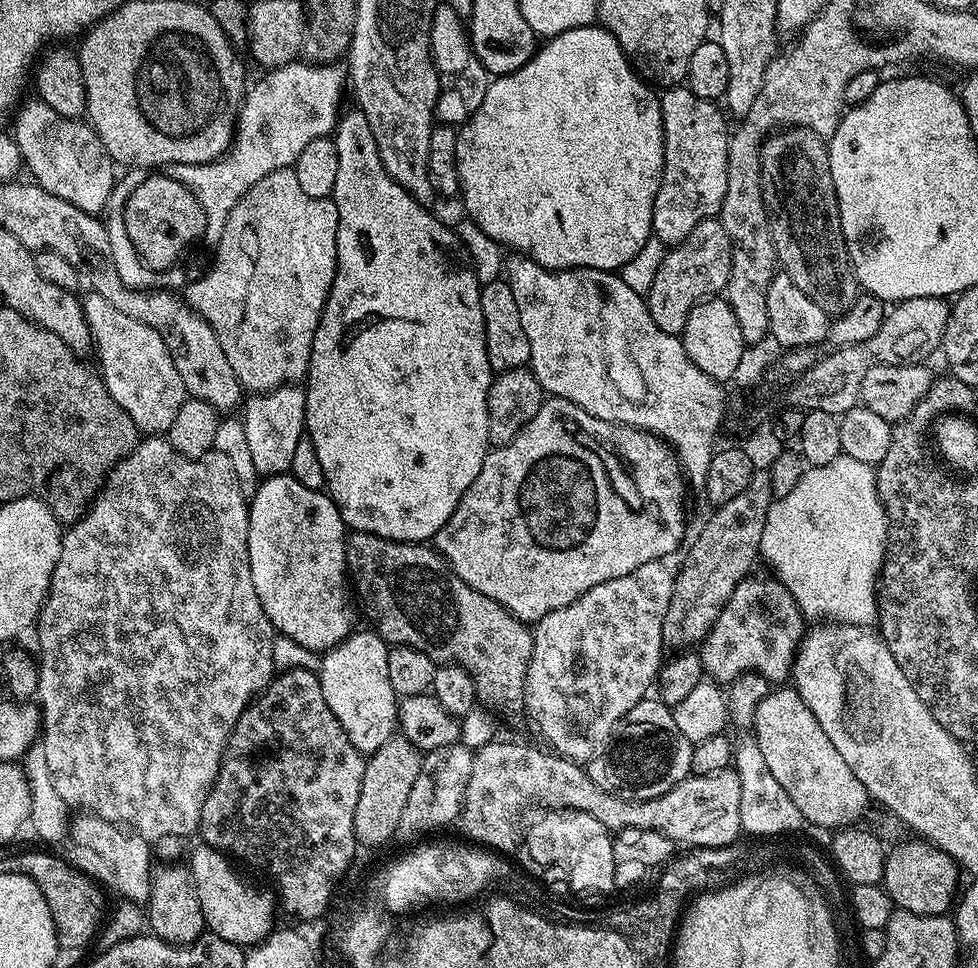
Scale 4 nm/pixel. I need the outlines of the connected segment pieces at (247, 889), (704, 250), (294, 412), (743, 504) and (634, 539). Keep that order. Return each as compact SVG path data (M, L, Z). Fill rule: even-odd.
M199 846L192 852L190 867L198 890L198 902L202 902L205 927L211 935L241 946L258 944L275 927L278 901L271 891L259 892L252 884L247 884L235 872L233 861L216 848Z
M719 218L698 222L683 242L665 251L662 266L658 274L654 274L654 286L650 286L646 297L654 326L658 326L658 330L666 330L666 334L679 336L694 306L719 297L727 289L731 265L732 247L726 226L722 226Z
M299 383L283 384L281 388L275 388L269 392L258 392L249 395L242 404L242 419L246 430L246 447L250 449L250 458L254 462L254 470L257 477L278 476L288 474L292 471L294 462L294 450L298 442L305 439L306 429L304 419L306 418L305 389Z
M753 471L750 486L730 498L730 502L719 505L713 511L716 513L705 522L672 582L670 606L666 606L662 622L665 649L688 650L708 636L712 623L722 614L726 602L730 602L730 594L734 594L738 582L753 571L752 563L760 556L762 526L766 526L766 514L773 499L768 471Z
M554 396L545 399L538 414L530 418L528 425L509 444L489 451L482 462L482 470L478 470L478 478L470 482L454 514L450 514L446 526L438 530L434 537L434 547L448 561L452 573L466 582L466 586L478 590L478 594L486 594L486 598L494 598L520 620L535 622L554 610L562 610L562 606L570 606L570 602L586 594L586 590L594 590L594 586L602 582L622 578L638 570L638 566L646 566L646 562L668 558L664 556L670 555L684 540L684 488L686 489L686 481L680 471L676 453L657 436L643 432L641 428L594 418L594 414L586 414L582 406L574 406L574 402L566 402Z

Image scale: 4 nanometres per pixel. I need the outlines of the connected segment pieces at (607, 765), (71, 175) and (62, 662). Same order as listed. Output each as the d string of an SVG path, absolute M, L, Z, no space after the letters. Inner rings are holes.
M645 698L624 715L612 740L603 752L587 761L590 778L606 790L627 800L649 800L666 794L678 782L682 782L692 772L692 744L678 730L672 717L672 709L661 704L659 699Z
M25 99L14 112L14 139L23 167L32 171L31 179L39 188L62 198L62 202L70 202L83 212L103 213L118 180L112 155L102 146L102 138L83 119L63 116L58 110L50 110L44 100L31 99Z
M148 434L136 445L136 449L124 460L117 462L112 467L112 472L104 482L96 499L88 506L87 512L71 525L61 535L60 553L58 554L58 566L54 566L52 581L48 587L48 596L40 607L40 616L34 625L36 640L40 643L40 656L38 655L38 686L36 696L42 705L42 743L46 750L46 763L53 778L53 784L58 794L62 796L66 804L75 806L81 804L81 809L87 810L93 816L101 816L103 820L113 822L125 822L124 820L140 820L140 824L152 836L188 836L200 827L200 815L202 806L208 797L208 789L216 781L216 775L220 769L220 758L224 753L224 747L228 744L230 734L238 722L238 718L244 713L249 704L267 688L274 675L274 638L278 634L272 627L270 618L262 610L262 602L258 602L258 594L254 590L254 578L250 574L250 550L248 549L248 505L249 501L242 494L238 486L238 478L234 474L234 466L230 466L230 458L218 451L210 451L202 454L196 460L189 460L182 455L163 435Z

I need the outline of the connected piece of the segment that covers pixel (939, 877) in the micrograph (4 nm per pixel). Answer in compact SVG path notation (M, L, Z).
M922 838L911 839L889 849L884 867L883 886L899 911L923 916L945 915L953 907L960 888L959 865L951 856L928 841Z

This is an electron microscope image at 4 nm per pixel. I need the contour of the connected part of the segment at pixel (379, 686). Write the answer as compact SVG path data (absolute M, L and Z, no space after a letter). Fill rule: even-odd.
M375 630L368 632L353 631L340 644L323 653L320 661L319 678L322 686L322 698L326 698L326 706L334 710L334 718L342 722L342 730L354 742L354 746L360 752L371 754L382 746L382 742L390 739L398 728L398 697L394 686L390 686L390 674L386 667L389 645Z

